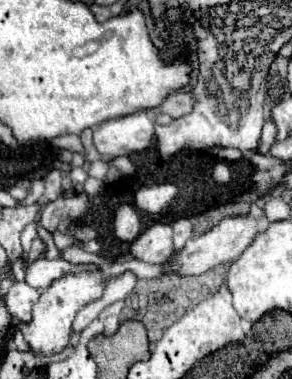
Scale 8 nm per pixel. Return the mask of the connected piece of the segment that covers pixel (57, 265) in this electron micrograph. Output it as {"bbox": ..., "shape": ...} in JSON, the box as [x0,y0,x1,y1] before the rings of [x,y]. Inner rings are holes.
{"bbox":[25,258,99,288],"shape":[[[55,258],[55,260],[35,260],[29,268],[27,268],[27,278],[25,282],[33,288],[49,288],[53,284],[53,280],[59,280],[61,276],[65,274],[79,274],[79,272],[93,272],[93,270],[99,270],[97,264],[73,264],[73,262],[67,262],[65,258]]]}

